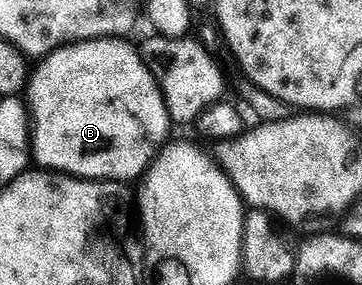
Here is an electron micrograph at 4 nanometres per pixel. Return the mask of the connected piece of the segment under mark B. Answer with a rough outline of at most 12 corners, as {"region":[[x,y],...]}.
{"region":[[122,38],[73,42],[26,87],[37,167],[139,179],[164,97]]}

